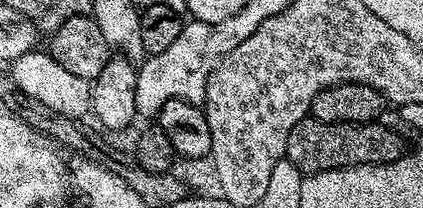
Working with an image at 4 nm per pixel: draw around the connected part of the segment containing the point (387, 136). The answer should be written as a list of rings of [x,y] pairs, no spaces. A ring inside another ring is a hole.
[[[310,116],[302,118],[289,132],[286,161],[291,162],[304,176],[326,170],[344,170],[346,166],[368,166],[392,162],[405,152],[403,138],[395,130],[382,126],[382,121],[361,124],[325,124]]]

